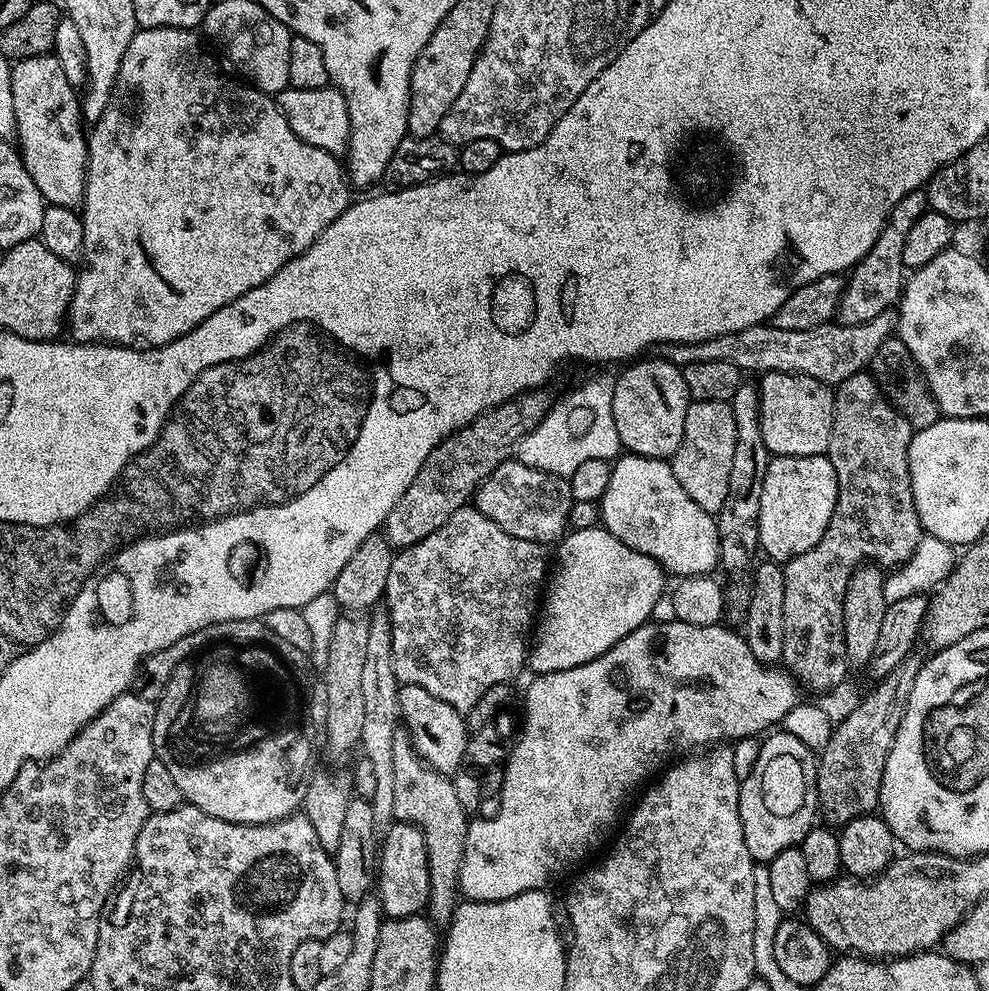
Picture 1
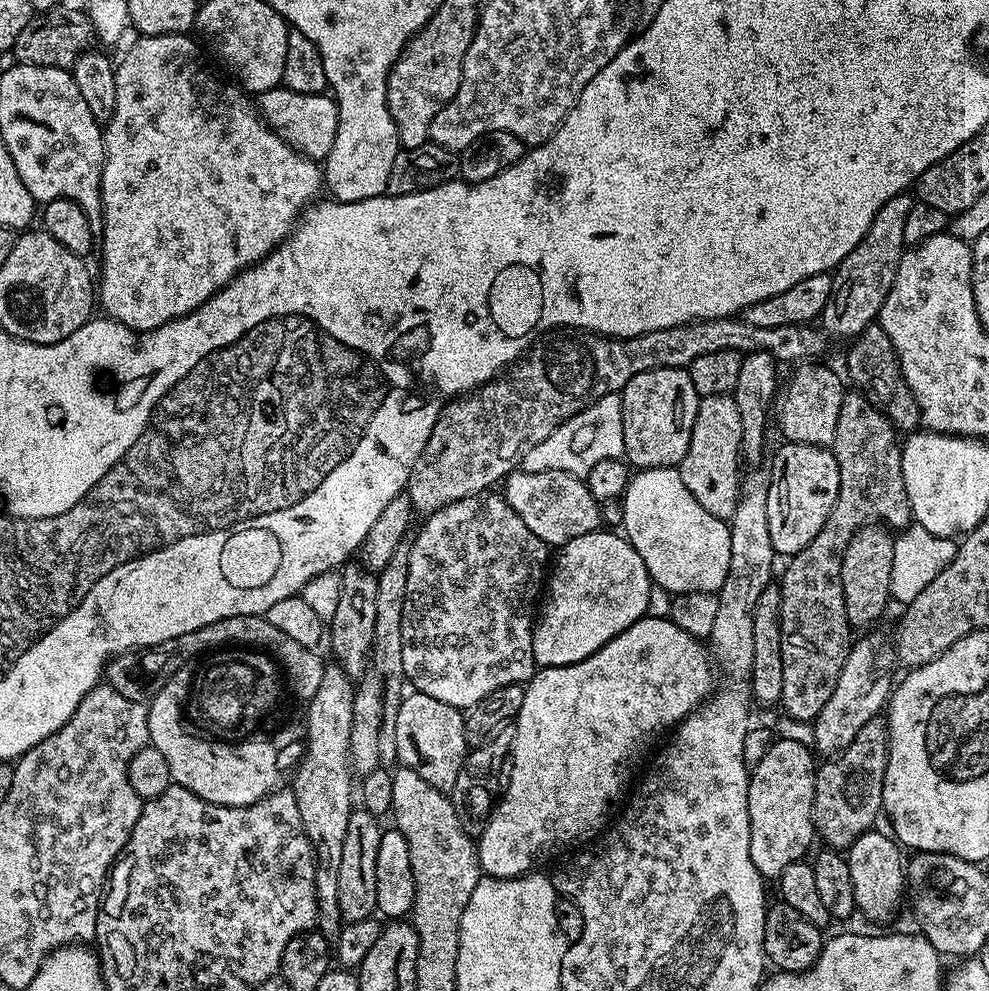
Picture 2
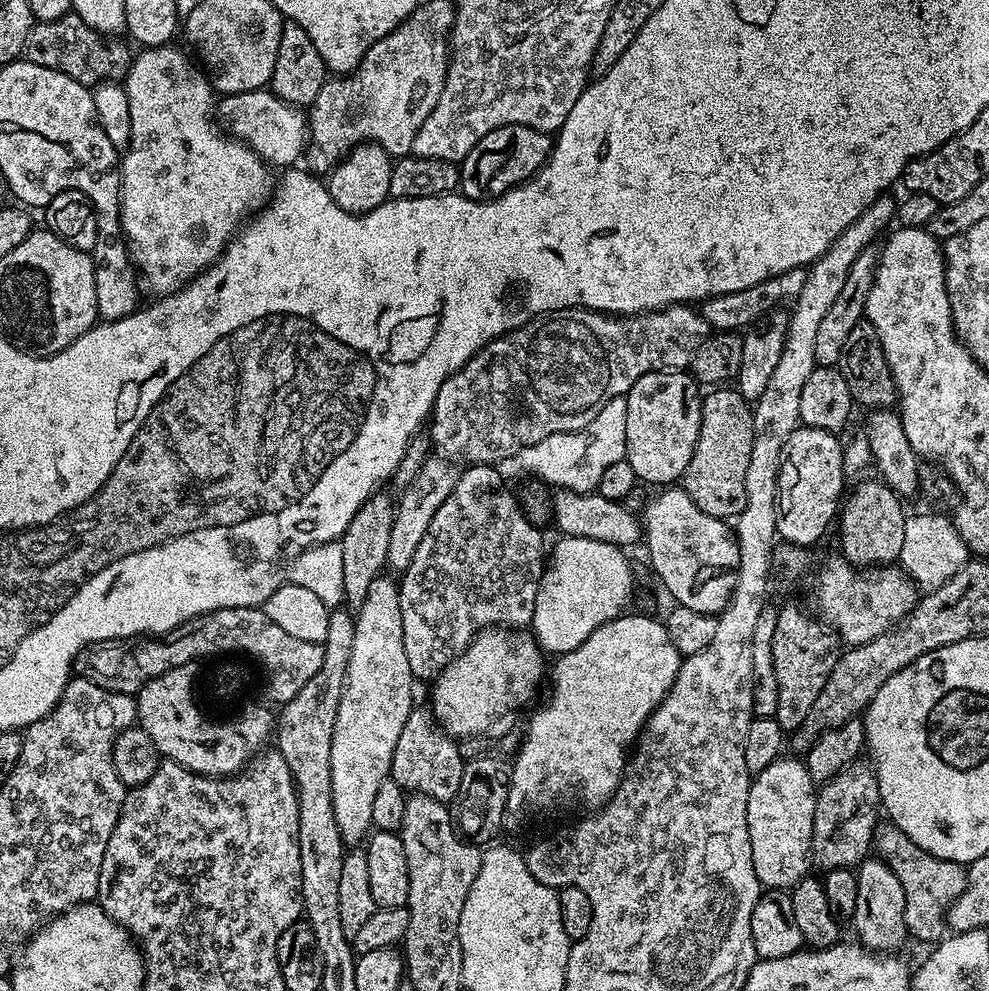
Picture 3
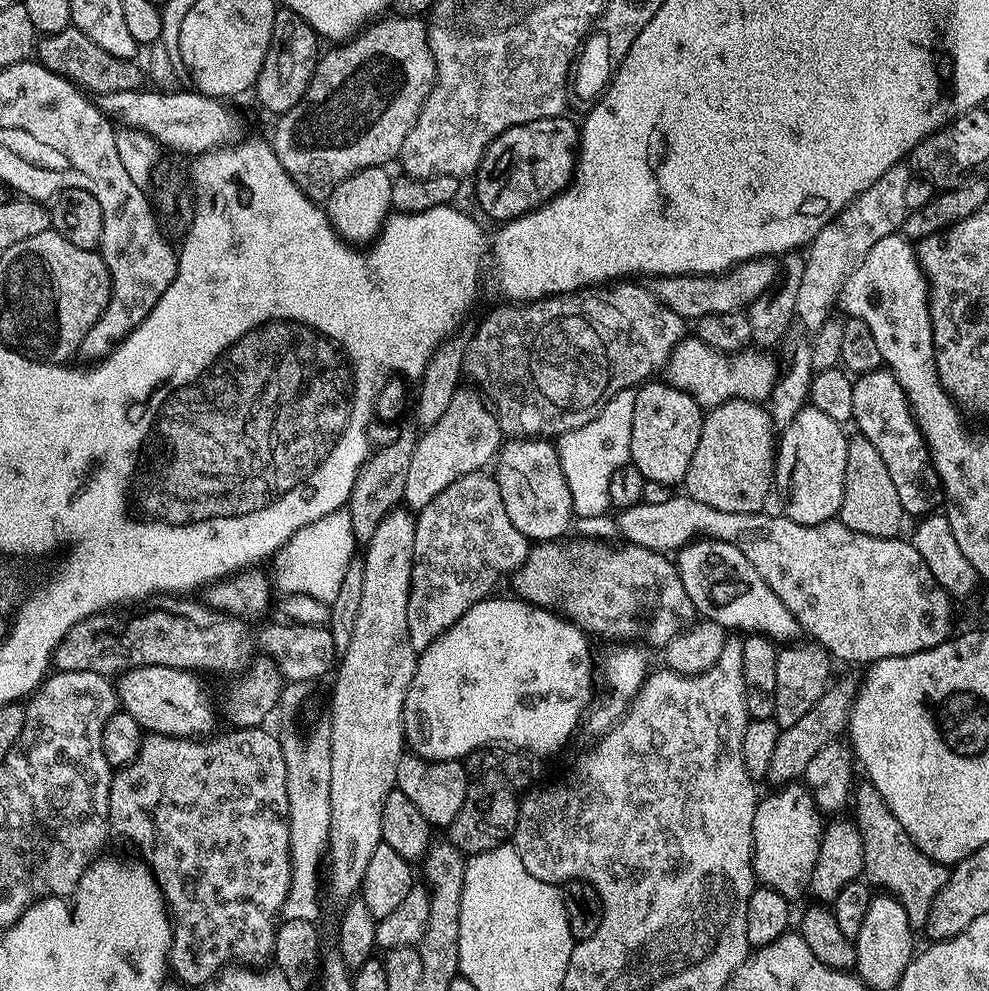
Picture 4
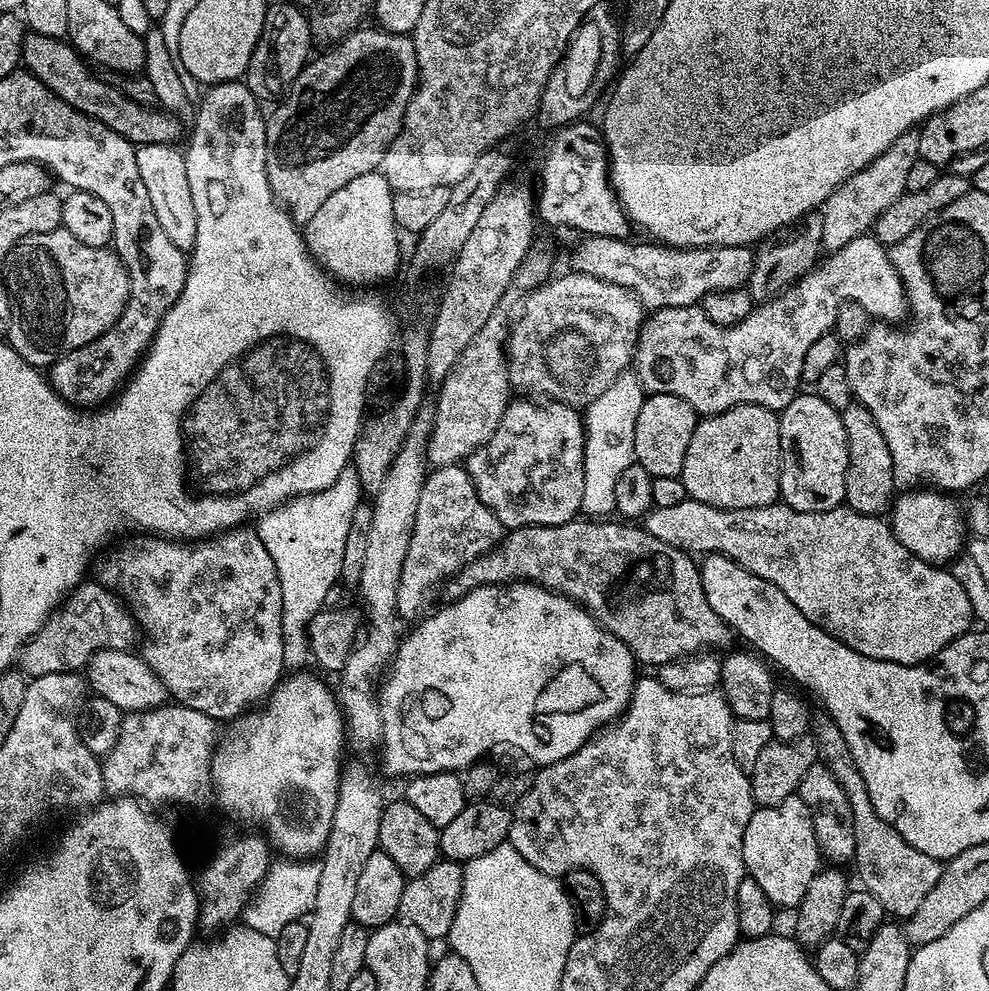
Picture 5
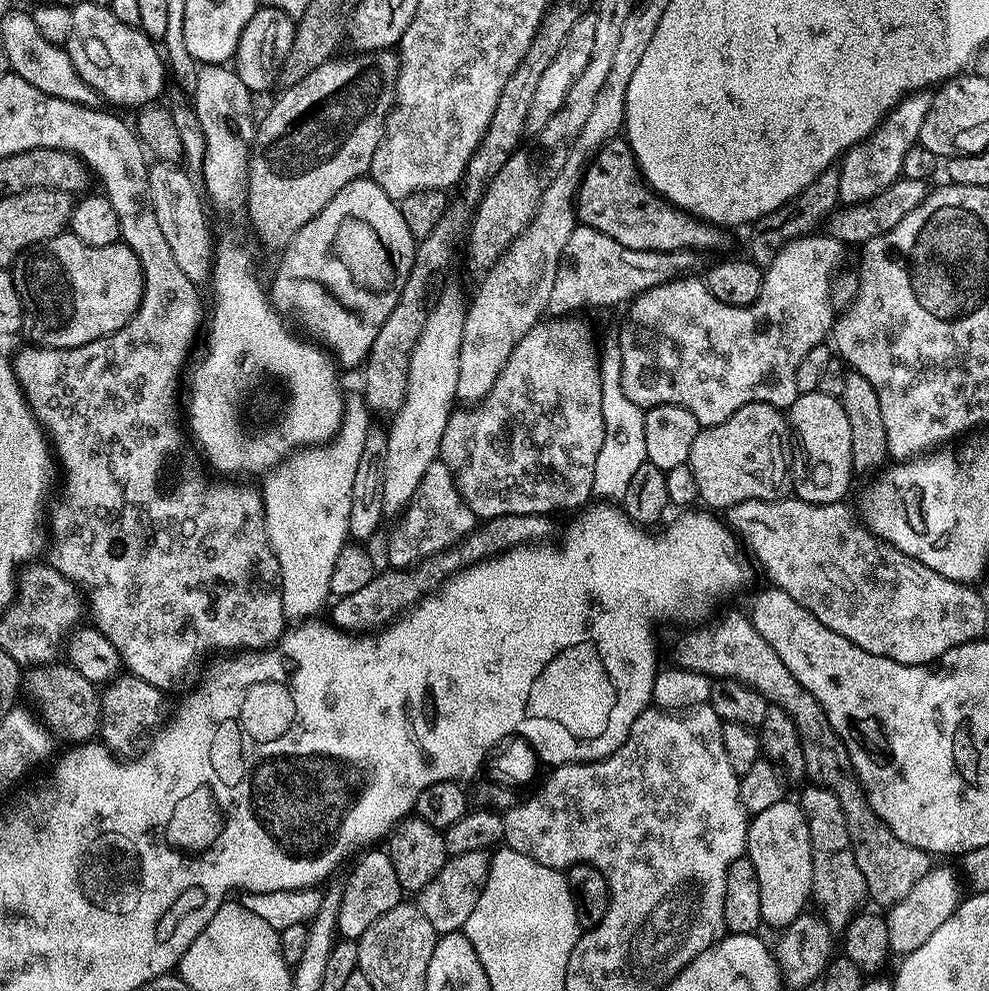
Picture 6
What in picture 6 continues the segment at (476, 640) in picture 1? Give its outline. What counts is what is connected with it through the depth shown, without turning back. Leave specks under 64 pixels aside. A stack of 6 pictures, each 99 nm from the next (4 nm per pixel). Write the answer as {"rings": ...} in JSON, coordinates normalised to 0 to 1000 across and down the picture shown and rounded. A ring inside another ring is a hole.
{"rings":[[[444,462],[438,466],[435,474],[431,474],[431,478],[427,478],[427,486],[423,486],[423,494],[419,494],[419,503],[415,503],[415,507],[408,512],[408,516],[403,518],[400,527],[400,534],[392,541],[391,572],[396,575],[420,573],[431,563],[459,551],[483,532],[483,522],[475,515],[475,511],[471,511],[467,498],[463,498],[463,490],[459,486],[455,474],[449,469],[449,465]]]}

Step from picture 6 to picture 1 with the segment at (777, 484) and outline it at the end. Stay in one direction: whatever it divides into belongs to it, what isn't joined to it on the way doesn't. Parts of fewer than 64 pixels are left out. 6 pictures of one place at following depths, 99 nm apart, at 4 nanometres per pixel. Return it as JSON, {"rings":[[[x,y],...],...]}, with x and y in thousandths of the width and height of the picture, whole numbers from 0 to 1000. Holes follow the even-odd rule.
{"rings":[[[700,404],[694,414],[694,431],[690,434],[690,446],[686,454],[677,461],[681,482],[710,511],[710,515],[725,518],[734,507],[734,494],[738,494],[738,469],[742,467],[742,446],[746,434],[742,430],[742,414],[735,404],[714,406]]]}

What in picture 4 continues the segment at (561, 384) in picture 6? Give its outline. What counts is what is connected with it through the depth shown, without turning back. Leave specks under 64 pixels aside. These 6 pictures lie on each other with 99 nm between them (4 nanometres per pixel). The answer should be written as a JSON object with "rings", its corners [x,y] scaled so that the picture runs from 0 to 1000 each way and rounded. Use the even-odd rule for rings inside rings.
{"rings":[[[518,442],[507,451],[499,465],[499,483],[504,498],[508,498],[508,508],[512,511],[512,520],[520,527],[523,535],[536,547],[562,547],[571,540],[574,528],[580,525],[576,492],[572,490],[572,480],[568,478],[566,463],[561,447],[554,442]]]}

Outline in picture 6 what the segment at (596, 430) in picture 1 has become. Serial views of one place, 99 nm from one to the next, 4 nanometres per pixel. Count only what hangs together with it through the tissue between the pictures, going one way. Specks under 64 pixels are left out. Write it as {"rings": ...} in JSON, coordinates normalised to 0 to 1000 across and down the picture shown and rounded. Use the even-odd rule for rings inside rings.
{"rings":[[[619,341],[605,351],[607,361],[607,388],[609,390],[609,454],[605,454],[605,466],[601,466],[601,490],[599,499],[607,507],[627,507],[633,498],[633,489],[645,470],[653,467],[652,413],[645,411],[629,394],[629,353],[626,342]]]}

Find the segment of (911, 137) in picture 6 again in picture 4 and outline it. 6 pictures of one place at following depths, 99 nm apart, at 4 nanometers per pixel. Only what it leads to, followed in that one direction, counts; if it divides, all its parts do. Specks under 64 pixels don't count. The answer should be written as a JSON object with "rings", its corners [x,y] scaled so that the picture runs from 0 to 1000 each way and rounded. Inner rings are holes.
{"rings":[[[917,164],[900,168],[900,172],[896,172],[880,192],[872,192],[872,196],[863,199],[838,226],[831,228],[820,246],[816,247],[805,310],[805,323],[814,331],[814,336],[826,335],[842,318],[854,281],[870,267],[876,256],[880,256],[880,248],[892,240],[907,237],[913,231],[919,216],[916,184],[920,184],[923,177]]]}

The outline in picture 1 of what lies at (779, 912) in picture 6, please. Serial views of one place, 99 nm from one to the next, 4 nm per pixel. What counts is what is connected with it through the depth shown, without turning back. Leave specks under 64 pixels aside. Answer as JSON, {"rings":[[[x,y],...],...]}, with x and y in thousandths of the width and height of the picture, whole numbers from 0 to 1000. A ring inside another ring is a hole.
{"rings":[[[792,737],[785,738],[771,744],[766,769],[762,769],[762,777],[758,777],[756,784],[748,788],[750,842],[754,846],[754,858],[758,858],[761,869],[764,870],[782,868],[784,864],[791,862],[791,858],[808,854],[827,827],[827,808],[823,786],[826,764],[818,755],[811,753],[811,749],[803,745],[803,741]]]}

